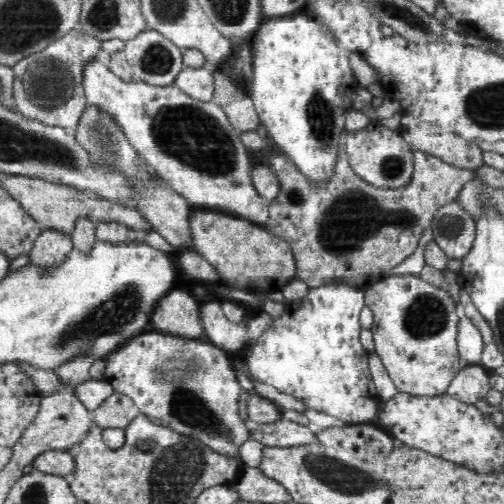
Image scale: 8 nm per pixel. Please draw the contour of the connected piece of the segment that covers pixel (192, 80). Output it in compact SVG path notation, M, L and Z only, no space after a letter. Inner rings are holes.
M186 67L178 74L174 86L196 100L210 102L213 100L214 72L207 67Z

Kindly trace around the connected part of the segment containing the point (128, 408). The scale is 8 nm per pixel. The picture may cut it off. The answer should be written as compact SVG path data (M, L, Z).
M115 392L104 400L102 406L92 411L92 420L102 429L125 428L140 414L140 409L130 397Z

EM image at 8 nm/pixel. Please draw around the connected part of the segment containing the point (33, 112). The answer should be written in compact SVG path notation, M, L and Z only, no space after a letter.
M79 28L72 29L62 38L46 45L44 50L29 54L13 66L13 102L26 118L48 126L71 130L78 125L88 102L85 97L85 65L92 64L102 51L104 42Z

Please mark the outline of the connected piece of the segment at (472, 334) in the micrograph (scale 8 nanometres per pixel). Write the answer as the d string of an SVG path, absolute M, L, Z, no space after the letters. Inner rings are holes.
M461 313L457 328L457 349L462 360L466 360L468 365L480 365L484 345L484 339L476 325Z

